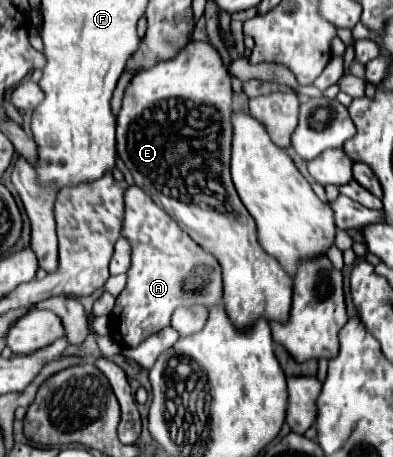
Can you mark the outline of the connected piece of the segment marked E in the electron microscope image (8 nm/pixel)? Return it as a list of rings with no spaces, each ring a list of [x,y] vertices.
[[[190,41],[176,57],[160,61],[140,71],[128,85],[118,113],[118,155],[130,169],[136,185],[164,209],[182,231],[186,231],[206,253],[214,255],[222,267],[224,307],[236,325],[250,325],[256,317],[284,321],[292,303],[292,277],[258,243],[256,223],[240,201],[230,179],[232,143],[232,87],[226,65],[218,51],[204,41]]]

